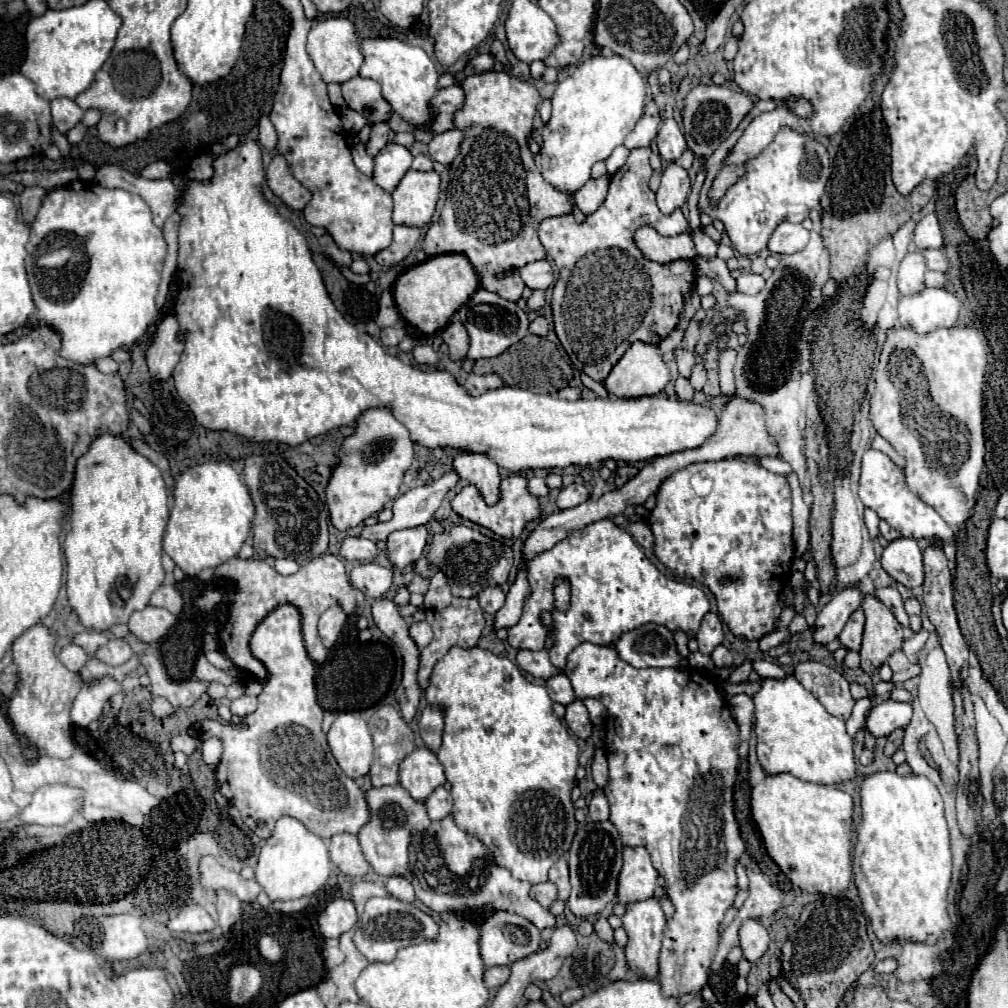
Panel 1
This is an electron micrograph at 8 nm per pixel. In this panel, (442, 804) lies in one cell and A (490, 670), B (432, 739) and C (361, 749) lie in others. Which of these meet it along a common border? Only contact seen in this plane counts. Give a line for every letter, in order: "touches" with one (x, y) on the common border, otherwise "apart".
A: touches (452, 801)
B: apart
C: apart

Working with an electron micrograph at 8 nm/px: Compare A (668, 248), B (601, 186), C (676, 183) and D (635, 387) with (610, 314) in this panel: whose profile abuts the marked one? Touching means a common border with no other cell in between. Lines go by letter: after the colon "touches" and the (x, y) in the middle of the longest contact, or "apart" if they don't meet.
A: touches (659, 234)
B: touches (604, 198)
C: touches (660, 210)
D: touches (625, 352)

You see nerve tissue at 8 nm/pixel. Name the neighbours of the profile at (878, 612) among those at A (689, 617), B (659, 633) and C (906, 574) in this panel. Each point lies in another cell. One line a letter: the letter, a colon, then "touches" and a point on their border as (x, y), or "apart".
A: apart
B: apart
C: apart

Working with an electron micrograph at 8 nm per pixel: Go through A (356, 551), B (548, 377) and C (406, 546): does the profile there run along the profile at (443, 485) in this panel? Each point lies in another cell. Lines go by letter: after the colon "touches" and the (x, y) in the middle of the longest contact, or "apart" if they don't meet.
A: touches (368, 539)
B: apart
C: touches (405, 529)

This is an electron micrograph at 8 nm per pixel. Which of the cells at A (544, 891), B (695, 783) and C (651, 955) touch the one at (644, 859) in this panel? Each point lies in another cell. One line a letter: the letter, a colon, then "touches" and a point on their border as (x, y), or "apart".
A: apart
B: touches (649, 856)
C: touches (640, 900)

